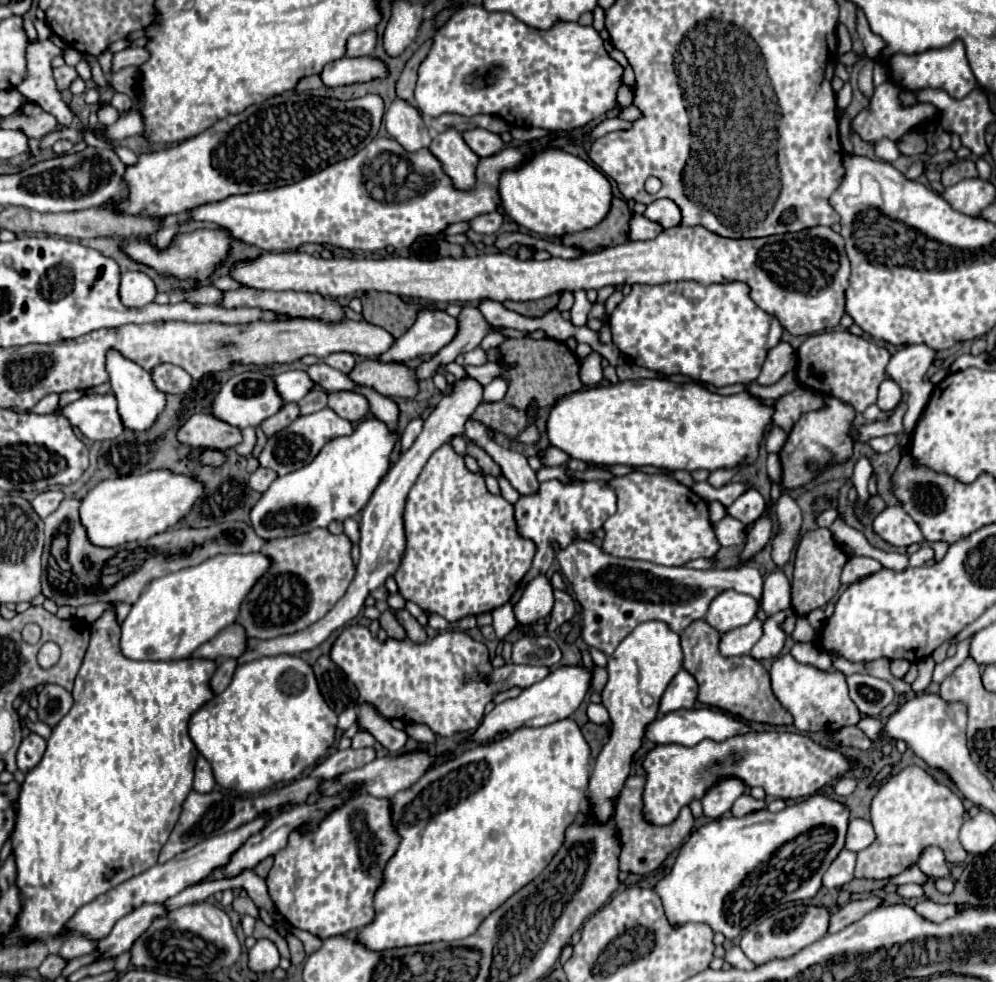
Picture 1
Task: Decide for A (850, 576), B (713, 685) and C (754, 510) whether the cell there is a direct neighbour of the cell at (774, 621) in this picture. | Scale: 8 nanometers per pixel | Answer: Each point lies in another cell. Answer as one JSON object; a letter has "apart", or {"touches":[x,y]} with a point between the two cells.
{"A":"apart","B":{"touches":[754,658]},"C":"apart"}

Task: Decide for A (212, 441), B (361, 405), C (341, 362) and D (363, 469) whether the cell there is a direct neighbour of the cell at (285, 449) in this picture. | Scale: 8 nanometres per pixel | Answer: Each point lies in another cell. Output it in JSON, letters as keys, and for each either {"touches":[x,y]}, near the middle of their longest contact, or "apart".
{"A":"apart","B":{"touches":[339,415]},"C":"apart","D":{"touches":[317,454]}}

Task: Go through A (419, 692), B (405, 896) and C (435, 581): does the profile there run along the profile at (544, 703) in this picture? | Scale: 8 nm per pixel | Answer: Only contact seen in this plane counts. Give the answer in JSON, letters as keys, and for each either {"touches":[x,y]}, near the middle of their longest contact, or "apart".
{"A":{"touches":[537,681]},"B":{"touches":[538,726]},"C":"apart"}

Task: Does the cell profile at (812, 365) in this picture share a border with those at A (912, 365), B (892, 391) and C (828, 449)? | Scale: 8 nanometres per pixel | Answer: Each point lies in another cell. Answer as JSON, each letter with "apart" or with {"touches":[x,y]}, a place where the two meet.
{"A":{"touches":[885,368]},"B":{"touches":[878,387]},"C":{"touches":[843,401]}}

